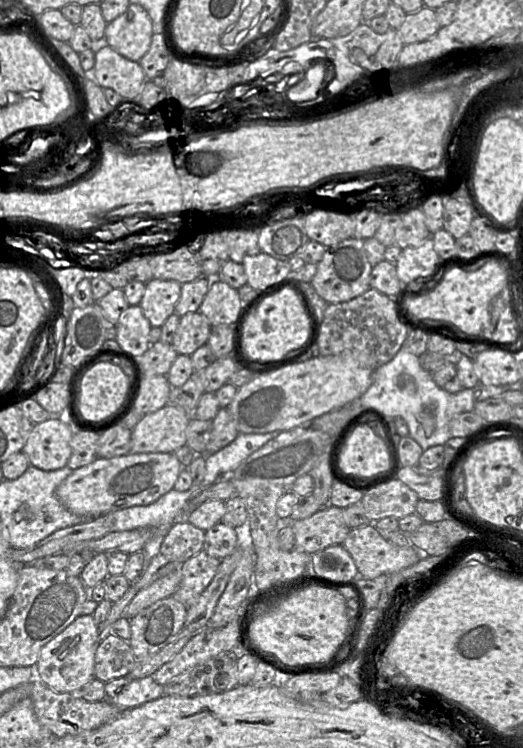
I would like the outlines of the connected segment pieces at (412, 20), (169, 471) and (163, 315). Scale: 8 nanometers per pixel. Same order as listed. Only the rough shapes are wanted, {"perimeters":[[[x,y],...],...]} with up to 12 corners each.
{"perimeters":[[[435,9],[406,14],[397,30],[404,44],[429,39],[439,29]],[[174,453],[97,457],[55,493],[92,519],[157,501]],[[152,279],[139,306],[151,326],[175,312],[181,284]]]}

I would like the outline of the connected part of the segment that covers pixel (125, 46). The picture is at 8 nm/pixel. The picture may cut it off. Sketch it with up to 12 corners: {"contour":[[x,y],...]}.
{"contour":[[130,3],[107,23],[103,43],[139,62],[156,25]]}

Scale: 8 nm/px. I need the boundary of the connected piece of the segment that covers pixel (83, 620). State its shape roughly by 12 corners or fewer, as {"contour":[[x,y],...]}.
{"contour":[[92,615],[45,644],[34,679],[79,693],[94,679],[99,641]]}

